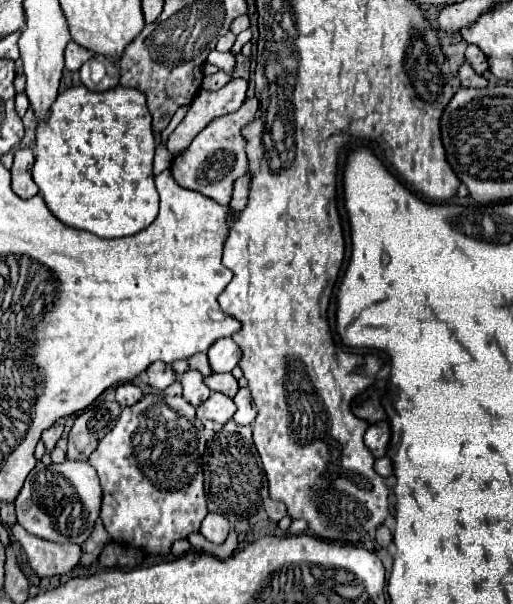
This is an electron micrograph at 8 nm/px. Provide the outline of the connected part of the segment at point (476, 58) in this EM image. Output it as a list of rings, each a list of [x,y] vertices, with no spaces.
[[[467,46],[465,58],[467,58],[467,62],[471,64],[471,68],[473,68],[477,74],[483,74],[483,72],[487,70],[487,58],[485,58],[485,54],[483,54],[477,46]]]

